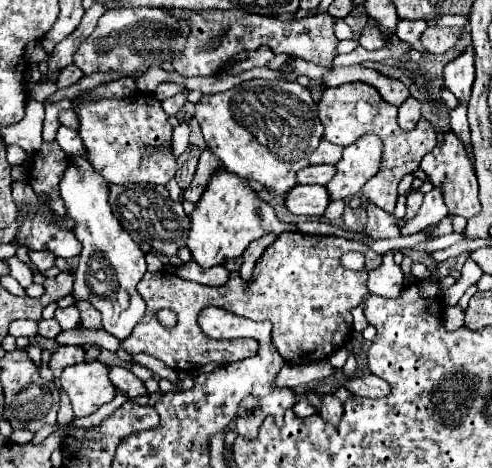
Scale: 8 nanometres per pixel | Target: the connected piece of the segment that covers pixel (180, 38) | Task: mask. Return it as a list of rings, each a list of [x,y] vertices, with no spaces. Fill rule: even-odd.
[[[121,8],[121,10],[107,10],[107,12],[99,18],[97,28],[93,30],[93,34],[87,36],[87,38],[79,44],[79,48],[77,48],[77,52],[75,52],[75,58],[73,58],[73,64],[75,64],[77,68],[81,68],[85,76],[95,74],[95,72],[113,72],[113,70],[147,70],[151,62],[171,62],[175,56],[179,56],[179,52],[187,46],[187,36],[189,36],[189,32],[191,32],[191,22],[189,22],[187,18],[179,18],[179,16],[171,14],[171,12],[167,12],[167,10],[159,10],[159,8]]]

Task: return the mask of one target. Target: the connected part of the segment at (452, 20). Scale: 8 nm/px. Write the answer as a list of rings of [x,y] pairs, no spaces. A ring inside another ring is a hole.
[[[445,15],[436,19],[436,26],[439,27],[463,27],[468,20],[467,16]]]

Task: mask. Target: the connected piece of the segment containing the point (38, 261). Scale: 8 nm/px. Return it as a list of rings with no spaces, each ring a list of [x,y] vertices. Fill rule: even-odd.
[[[29,252],[29,258],[41,272],[55,266],[55,256],[51,256],[51,252]]]

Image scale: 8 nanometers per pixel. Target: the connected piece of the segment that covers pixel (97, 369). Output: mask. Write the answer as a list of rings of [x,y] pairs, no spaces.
[[[99,360],[81,362],[63,370],[59,382],[71,398],[75,416],[89,416],[99,406],[113,400],[115,386],[111,384],[107,372],[109,368]]]

